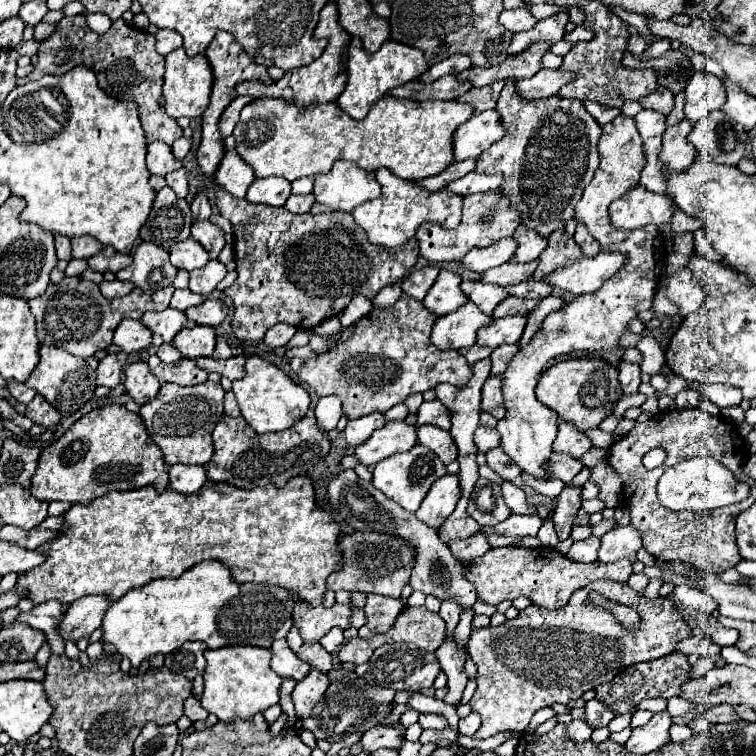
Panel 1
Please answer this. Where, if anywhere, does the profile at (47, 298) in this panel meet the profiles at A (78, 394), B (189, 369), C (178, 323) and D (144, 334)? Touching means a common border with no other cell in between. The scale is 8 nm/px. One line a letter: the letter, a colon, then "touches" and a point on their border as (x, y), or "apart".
A: touches (65, 350)
B: apart
C: touches (153, 311)
D: touches (120, 323)

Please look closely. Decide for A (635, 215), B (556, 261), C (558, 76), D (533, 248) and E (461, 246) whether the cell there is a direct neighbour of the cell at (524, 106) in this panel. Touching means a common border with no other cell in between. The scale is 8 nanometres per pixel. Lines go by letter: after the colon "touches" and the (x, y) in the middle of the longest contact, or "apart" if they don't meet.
A: apart
B: touches (554, 231)
C: touches (530, 99)
D: touches (534, 230)
E: touches (510, 204)

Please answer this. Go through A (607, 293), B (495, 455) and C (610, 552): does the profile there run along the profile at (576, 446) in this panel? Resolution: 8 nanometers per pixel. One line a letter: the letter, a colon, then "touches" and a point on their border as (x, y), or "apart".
A: touches (555, 436)
B: apart
C: apart

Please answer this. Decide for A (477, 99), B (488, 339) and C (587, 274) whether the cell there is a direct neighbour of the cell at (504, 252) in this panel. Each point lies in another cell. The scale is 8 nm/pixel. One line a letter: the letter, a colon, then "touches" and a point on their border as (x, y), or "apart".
A: apart
B: apart
C: apart

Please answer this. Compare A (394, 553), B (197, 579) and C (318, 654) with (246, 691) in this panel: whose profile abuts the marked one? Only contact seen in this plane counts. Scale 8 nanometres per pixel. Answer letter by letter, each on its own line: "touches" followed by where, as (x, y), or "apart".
A: apart
B: touches (240, 644)
C: apart

